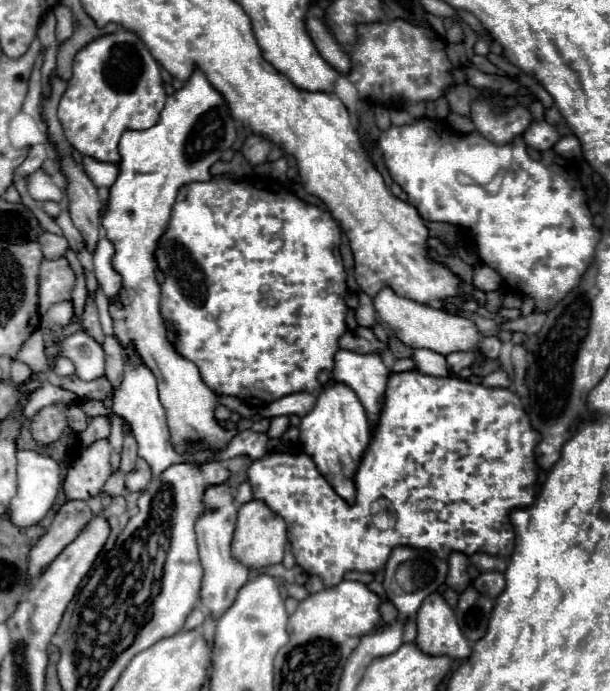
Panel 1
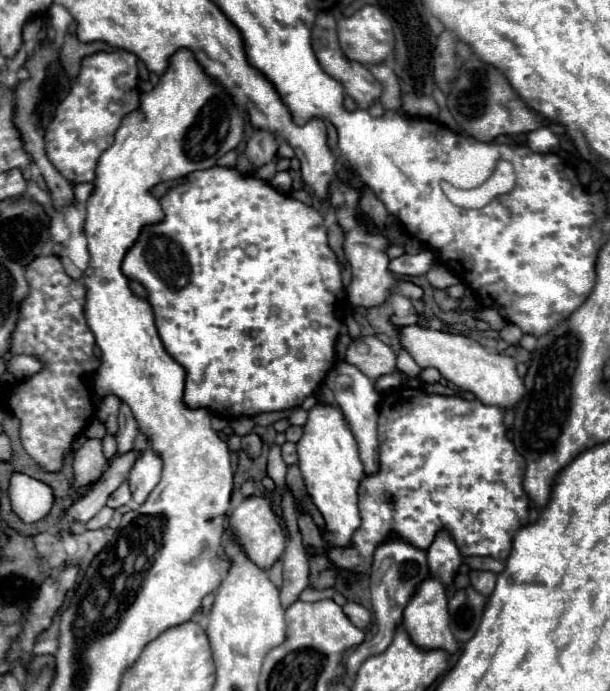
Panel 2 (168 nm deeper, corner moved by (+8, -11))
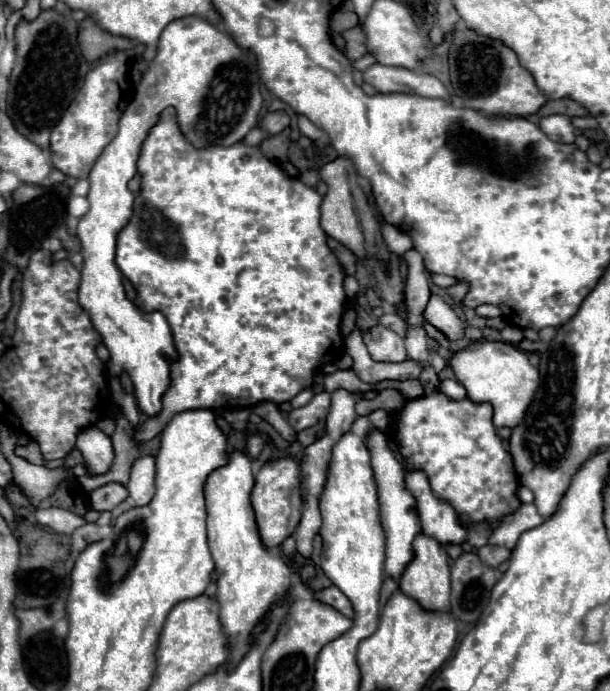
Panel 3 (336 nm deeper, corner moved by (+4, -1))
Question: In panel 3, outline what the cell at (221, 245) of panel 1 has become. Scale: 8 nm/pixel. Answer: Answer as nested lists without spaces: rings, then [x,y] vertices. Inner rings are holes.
[[[167,107],[159,115],[159,123],[149,129],[147,139],[141,145],[141,155],[137,159],[137,171],[141,175],[141,191],[135,197],[133,203],[133,215],[129,223],[119,231],[117,235],[117,251],[115,251],[115,263],[119,271],[133,283],[137,297],[133,303],[145,311],[153,313],[159,311],[165,315],[171,333],[173,333],[173,345],[177,351],[177,357],[171,361],[169,371],[169,389],[163,395],[163,407],[155,417],[149,417],[141,429],[137,431],[135,439],[139,443],[153,439],[157,433],[163,431],[163,427],[169,423],[169,419],[181,411],[191,409],[217,409],[217,407],[251,407],[261,401],[273,401],[273,403],[285,403],[291,401],[299,391],[313,385],[313,375],[317,367],[321,365],[321,359],[325,354],[338,354],[338,360],[342,356],[343,337],[339,331],[341,315],[345,311],[345,291],[343,291],[343,269],[331,249],[327,247],[327,235],[321,229],[319,223],[319,207],[323,197],[313,189],[301,183],[297,177],[289,177],[283,173],[283,169],[269,161],[259,147],[251,147],[243,141],[231,147],[211,145],[205,149],[195,149],[185,135],[179,129],[175,109]]]

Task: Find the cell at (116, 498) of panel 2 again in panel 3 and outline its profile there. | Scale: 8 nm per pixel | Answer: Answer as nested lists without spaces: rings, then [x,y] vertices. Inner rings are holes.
[[[107,483],[89,493],[89,505],[95,511],[111,511],[125,499],[127,499],[127,489],[117,483]]]

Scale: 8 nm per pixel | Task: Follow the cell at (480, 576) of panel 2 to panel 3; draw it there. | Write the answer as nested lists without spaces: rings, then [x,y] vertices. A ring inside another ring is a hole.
[[[485,545],[485,547],[481,547],[477,553],[479,553],[481,561],[485,561],[485,565],[493,565],[495,569],[497,569],[503,561],[507,561],[509,555],[511,555],[511,551],[509,551],[507,547],[501,547],[501,545]]]

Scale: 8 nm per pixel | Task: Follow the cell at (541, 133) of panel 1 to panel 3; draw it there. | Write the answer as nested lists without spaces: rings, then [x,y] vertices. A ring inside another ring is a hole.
[[[549,115],[543,117],[539,127],[553,139],[553,141],[565,141],[573,143],[575,141],[575,129],[571,125],[571,119],[565,115]]]

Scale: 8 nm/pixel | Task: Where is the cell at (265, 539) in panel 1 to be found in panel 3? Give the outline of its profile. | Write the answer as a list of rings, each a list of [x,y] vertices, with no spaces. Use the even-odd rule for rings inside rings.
[[[283,457],[277,461],[267,461],[255,475],[255,487],[251,493],[251,503],[255,509],[259,533],[267,549],[275,549],[289,535],[293,535],[301,519],[301,487],[299,487],[299,465],[293,457]]]

